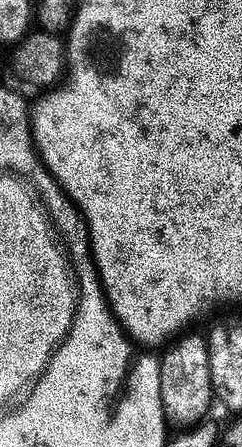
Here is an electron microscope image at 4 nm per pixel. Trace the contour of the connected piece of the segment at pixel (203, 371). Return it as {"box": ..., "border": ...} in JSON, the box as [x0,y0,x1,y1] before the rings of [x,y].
{"box":[161,335,215,430],"border":[[[180,335],[161,356],[161,399],[164,402],[164,413],[168,425],[175,427],[176,424],[176,429],[179,430],[194,428],[195,425],[204,423],[210,417],[207,415],[210,414],[211,404],[213,405],[215,400],[207,336],[191,335]]]}

